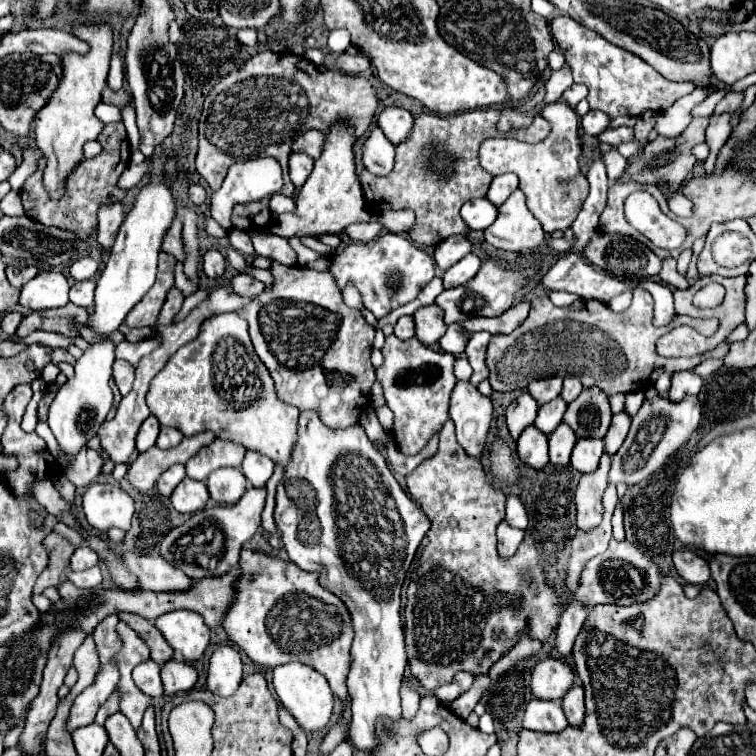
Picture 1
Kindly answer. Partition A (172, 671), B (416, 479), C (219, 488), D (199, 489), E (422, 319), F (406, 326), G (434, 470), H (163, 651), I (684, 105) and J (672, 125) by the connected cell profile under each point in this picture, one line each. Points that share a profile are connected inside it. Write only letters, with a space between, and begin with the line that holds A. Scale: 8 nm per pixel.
A
B G
C
D
E
F
H
I J

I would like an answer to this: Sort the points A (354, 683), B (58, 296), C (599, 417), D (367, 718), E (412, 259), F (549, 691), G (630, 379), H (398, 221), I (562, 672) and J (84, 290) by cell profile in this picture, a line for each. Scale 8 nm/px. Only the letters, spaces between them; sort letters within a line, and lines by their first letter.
A D
B
C
E
F I
G
H
J

